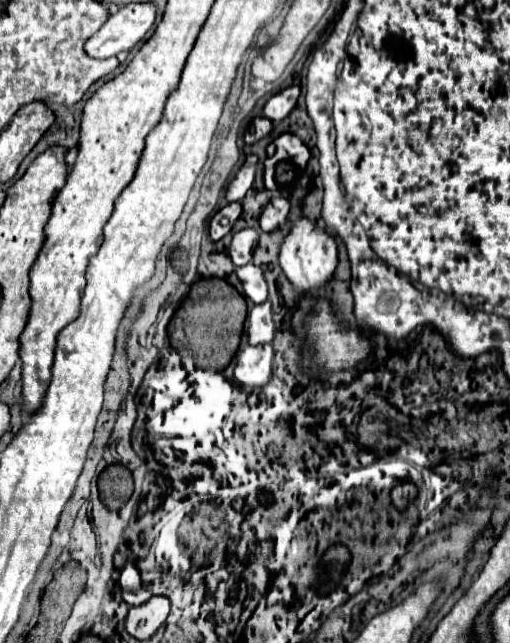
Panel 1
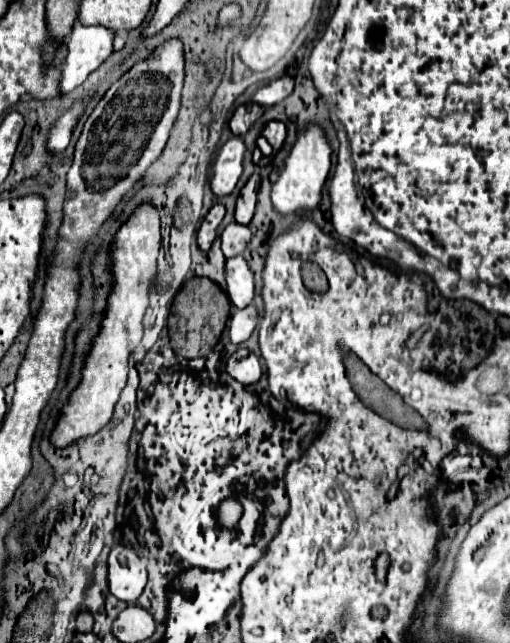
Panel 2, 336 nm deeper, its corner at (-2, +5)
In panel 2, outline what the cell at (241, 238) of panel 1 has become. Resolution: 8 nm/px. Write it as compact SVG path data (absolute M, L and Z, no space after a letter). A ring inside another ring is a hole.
M237 222L227 224L225 230L223 230L223 234L221 234L221 246L223 246L225 258L243 254L243 250L249 244L249 240L251 240L249 226L243 226L243 224L237 224Z

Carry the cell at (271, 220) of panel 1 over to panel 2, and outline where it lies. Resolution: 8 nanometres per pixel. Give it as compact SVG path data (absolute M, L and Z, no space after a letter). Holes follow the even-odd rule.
M255 174L249 178L249 182L243 186L239 198L237 198L237 210L235 210L235 220L239 224L249 224L253 214L255 214L255 204L257 204L257 192L259 192L259 182L261 176Z

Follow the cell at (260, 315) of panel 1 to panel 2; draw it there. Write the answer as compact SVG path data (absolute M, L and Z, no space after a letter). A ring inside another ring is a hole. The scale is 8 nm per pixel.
M249 304L243 310L235 310L229 320L229 336L233 344L241 344L249 340L249 336L257 330L259 326L259 314L253 304Z

